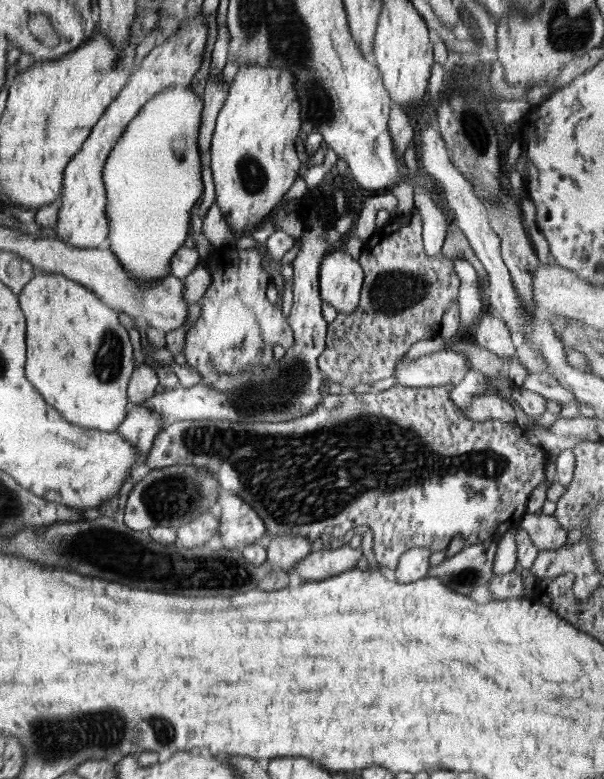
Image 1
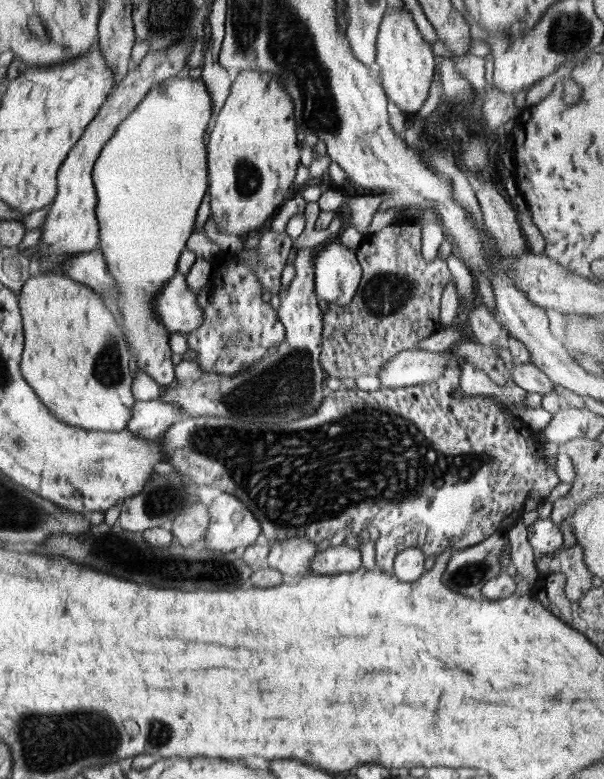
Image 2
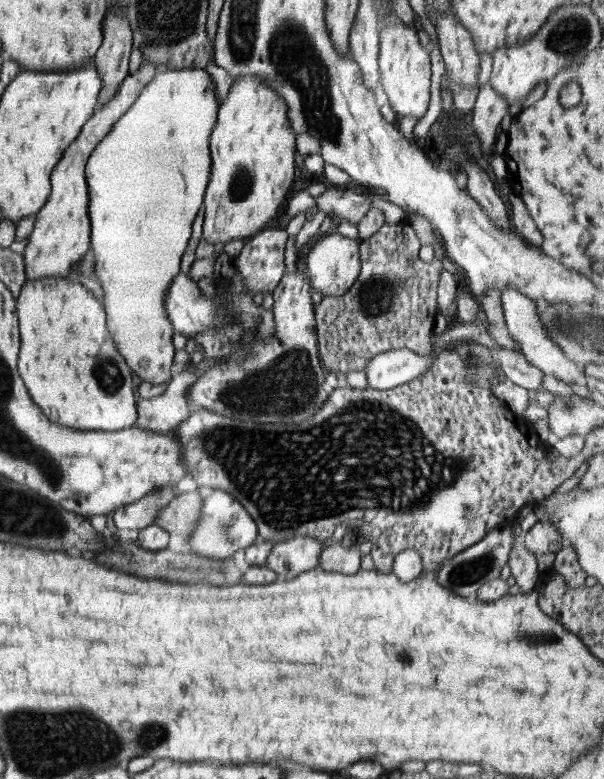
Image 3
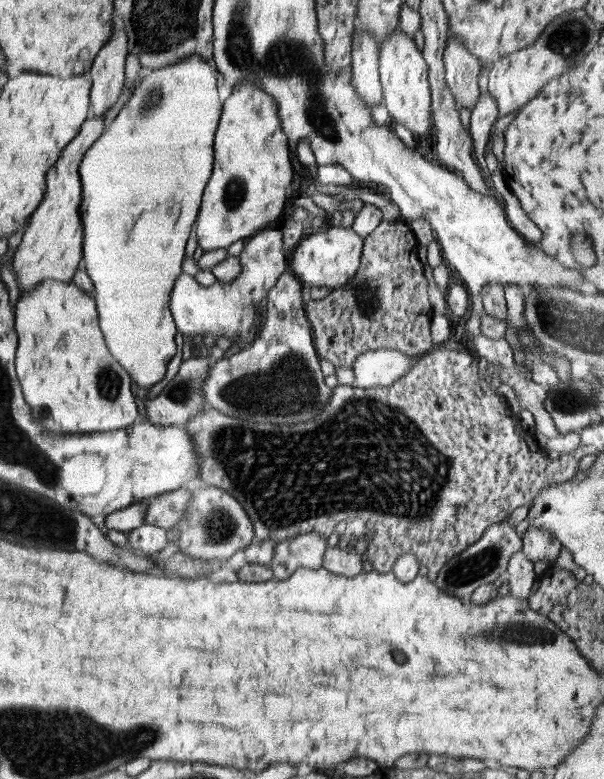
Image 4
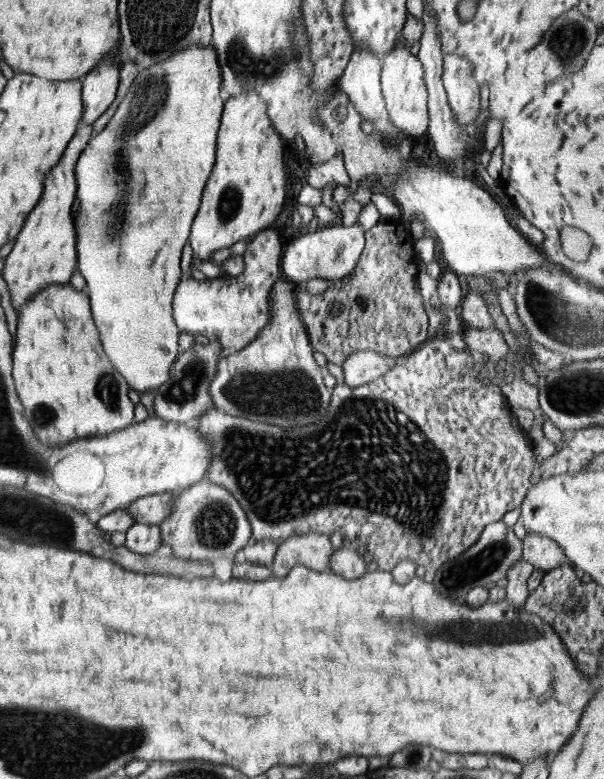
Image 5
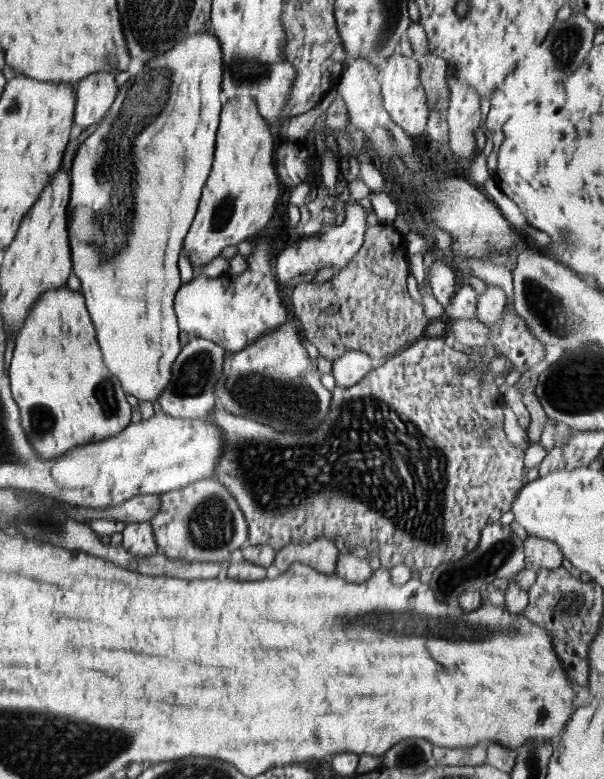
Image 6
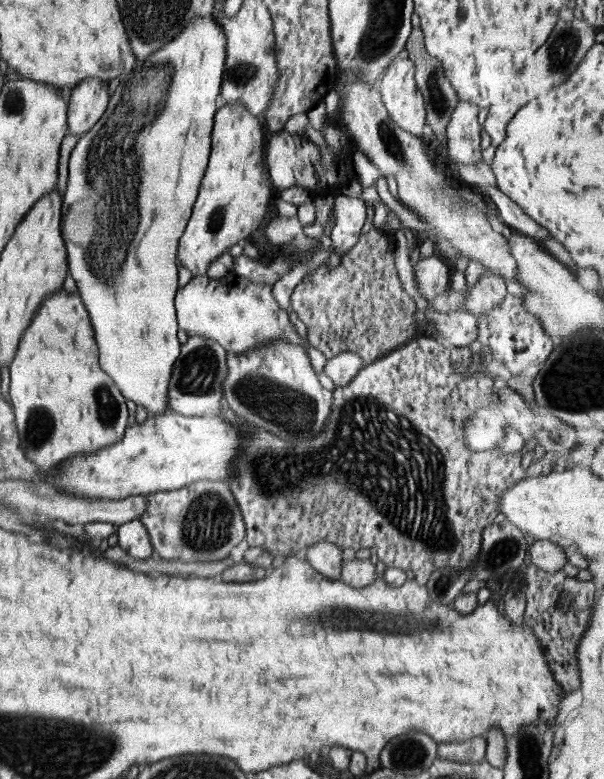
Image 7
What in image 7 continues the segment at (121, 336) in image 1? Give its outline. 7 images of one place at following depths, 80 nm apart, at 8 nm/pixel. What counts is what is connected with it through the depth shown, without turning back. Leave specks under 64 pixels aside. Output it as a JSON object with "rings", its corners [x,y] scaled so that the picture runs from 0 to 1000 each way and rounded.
{"rings":[[[103,370],[79,379],[71,385],[60,403],[53,407],[46,421],[43,421],[40,429],[33,433],[23,460],[15,465],[13,470],[17,478],[15,506],[18,520],[22,521],[23,542],[26,542],[26,549],[30,549],[33,573],[36,573],[43,588],[50,589],[65,601],[63,606],[66,606],[70,611],[79,611],[79,614],[83,614],[83,611],[93,611],[93,608],[96,608],[94,601],[98,596],[103,596],[109,589],[123,588],[123,585],[149,585],[149,583],[159,583],[159,580],[166,580],[169,575],[182,575],[185,570],[192,570],[195,565],[205,562],[205,557],[210,555],[214,534],[209,512],[204,510],[199,499],[192,498],[189,488],[185,488],[175,478],[169,478],[169,472],[166,472],[166,467],[162,467],[162,444],[159,444],[159,436],[156,436],[156,424],[152,424],[146,401],[142,401],[142,395],[139,395],[139,390],[136,390],[136,384],[129,374],[113,375]]]}

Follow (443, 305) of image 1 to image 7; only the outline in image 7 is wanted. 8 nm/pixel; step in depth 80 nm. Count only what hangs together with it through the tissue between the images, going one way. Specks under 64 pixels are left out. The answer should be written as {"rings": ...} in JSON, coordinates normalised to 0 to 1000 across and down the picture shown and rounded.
{"rings":[[[616,293],[606,300],[596,302],[596,308],[583,321],[565,330],[560,343],[546,345],[540,339],[533,340],[513,353],[507,353],[485,372],[480,388],[493,408],[507,417],[512,442],[535,452],[541,461],[576,451],[596,456],[609,469],[656,449],[657,445],[672,443],[685,431],[689,421],[694,421],[687,412],[689,388],[666,368],[656,348],[654,315],[651,302]]]}

